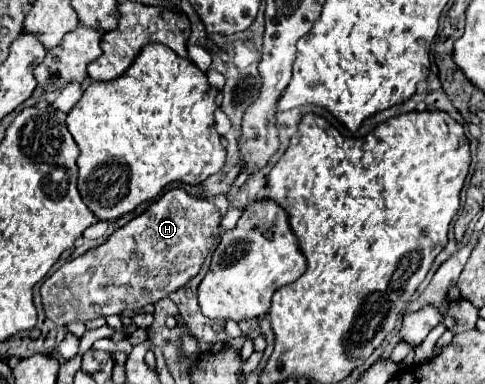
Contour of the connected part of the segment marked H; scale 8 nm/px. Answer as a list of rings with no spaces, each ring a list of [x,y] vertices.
[[[184,189],[166,191],[156,203],[152,203],[142,215],[134,217],[120,229],[116,229],[102,245],[66,261],[56,269],[48,281],[42,285],[42,301],[48,319],[56,325],[68,325],[70,321],[88,321],[96,317],[106,317],[122,313],[126,309],[142,309],[150,303],[156,303],[170,293],[184,287],[192,277],[198,275],[204,259],[216,247],[222,233],[222,215],[216,205],[198,195],[190,195]]]

